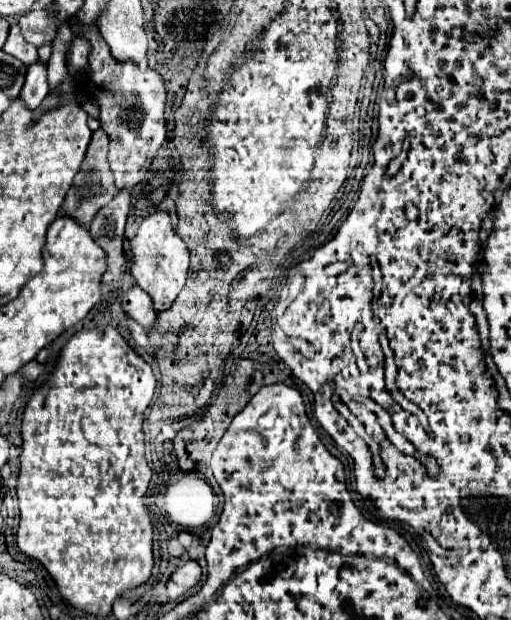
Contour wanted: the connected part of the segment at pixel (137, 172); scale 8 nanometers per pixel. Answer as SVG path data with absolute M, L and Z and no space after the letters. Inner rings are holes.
M69 19L67 25L73 31L73 37L85 37L91 45L89 49L89 71L77 79L73 79L75 89L89 95L99 107L99 123L101 129L109 135L109 155L107 161L115 175L117 189L133 189L143 175L147 173L151 161L155 159L159 147L165 141L165 85L163 77L151 67L139 67L137 63L119 63L103 37L95 27L83 25L77 19Z

